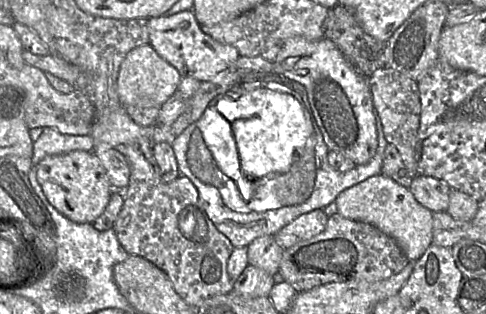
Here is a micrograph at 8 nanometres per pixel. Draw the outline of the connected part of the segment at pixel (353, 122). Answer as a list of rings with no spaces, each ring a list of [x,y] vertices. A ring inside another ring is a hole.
[[[301,36],[288,38],[273,61],[272,73],[305,87],[314,120],[329,150],[342,154],[356,165],[366,164],[374,157],[378,147],[378,117],[370,84],[331,40],[325,37],[316,41]]]

